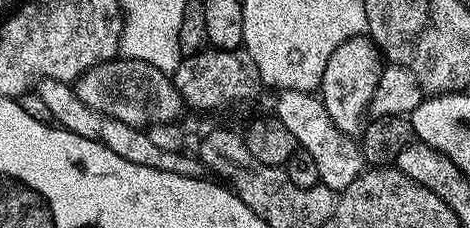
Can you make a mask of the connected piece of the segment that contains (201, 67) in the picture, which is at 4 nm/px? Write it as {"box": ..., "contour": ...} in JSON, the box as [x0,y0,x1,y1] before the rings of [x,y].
{"box":[174,47,262,109],"contour":[[[205,47],[198,53],[189,53],[180,62],[174,74],[176,89],[180,92],[185,106],[191,109],[224,109],[227,105],[236,105],[239,101],[248,101],[259,89],[262,89],[260,72],[254,67],[254,59],[243,47],[239,49],[213,49]]]}

